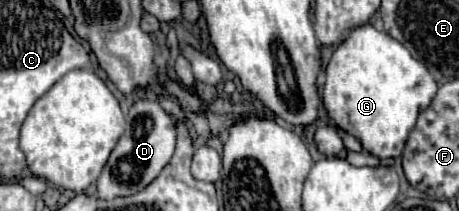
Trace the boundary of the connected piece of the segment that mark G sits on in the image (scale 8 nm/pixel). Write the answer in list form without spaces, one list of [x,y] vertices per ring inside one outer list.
[[[364,24],[354,28],[334,50],[326,66],[322,104],[330,120],[340,130],[356,136],[370,154],[376,158],[394,158],[402,154],[418,112],[430,104],[436,90],[438,84],[424,64],[414,60],[410,52],[386,32]]]

